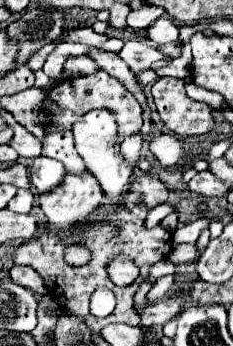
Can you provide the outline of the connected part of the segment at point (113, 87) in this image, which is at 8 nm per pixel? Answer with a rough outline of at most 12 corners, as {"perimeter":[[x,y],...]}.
{"perimeter":[[103,69],[61,81],[43,101],[71,129],[87,109],[119,117],[119,141],[143,125],[139,101]]}

